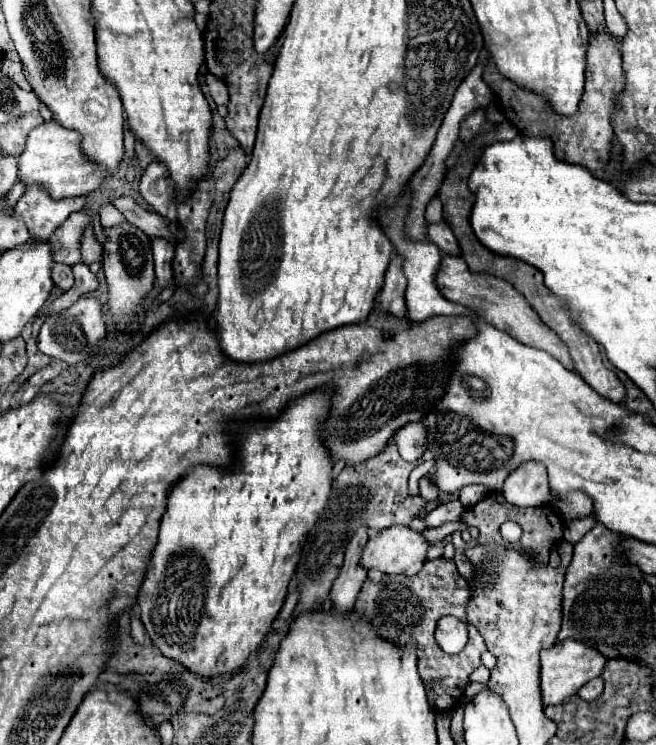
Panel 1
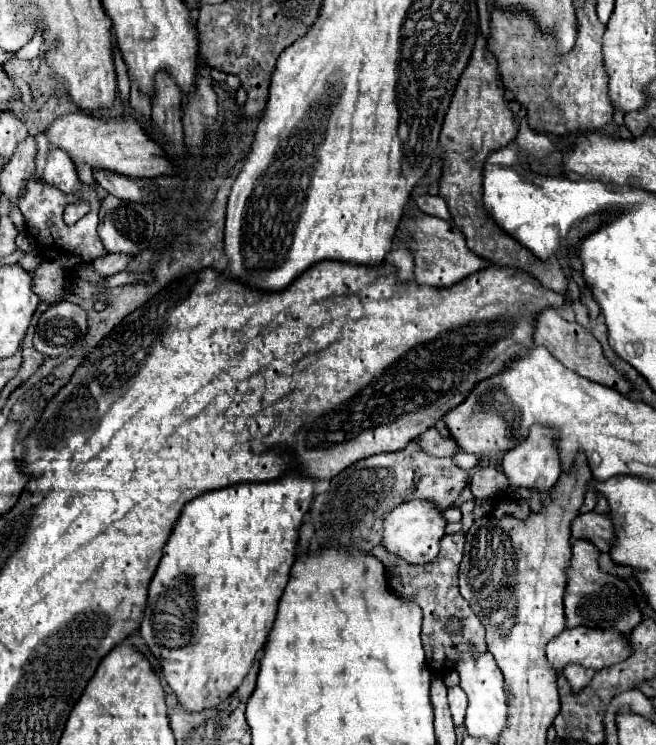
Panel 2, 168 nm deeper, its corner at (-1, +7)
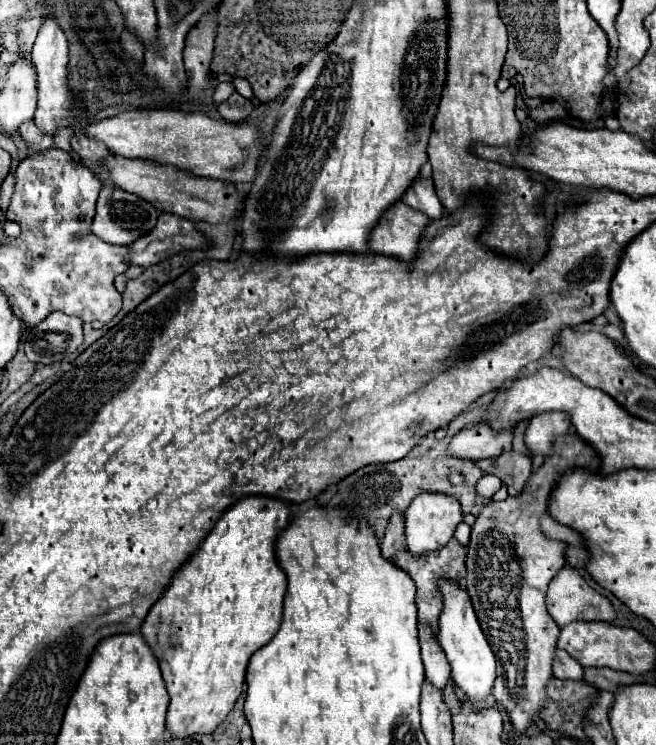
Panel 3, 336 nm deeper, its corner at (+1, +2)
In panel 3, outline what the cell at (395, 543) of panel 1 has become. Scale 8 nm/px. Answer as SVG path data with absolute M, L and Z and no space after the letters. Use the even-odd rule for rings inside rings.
M420 493L412 505L406 509L406 545L408 551L414 555L422 555L428 551L436 551L448 543L448 539L454 535L456 525L462 521L464 513L456 497L452 495L440 495L440 493Z

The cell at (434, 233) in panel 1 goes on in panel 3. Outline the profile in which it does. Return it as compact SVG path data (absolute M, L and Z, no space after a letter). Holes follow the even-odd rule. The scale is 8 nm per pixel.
M418 175L412 181L412 187L408 187L406 195L402 195L402 201L408 207L428 215L430 219L440 219L442 217L442 203L440 203L440 199L434 191L434 183L432 183L430 177Z

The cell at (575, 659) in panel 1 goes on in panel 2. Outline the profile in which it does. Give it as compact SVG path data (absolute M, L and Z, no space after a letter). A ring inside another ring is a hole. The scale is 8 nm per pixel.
M578 626L578 628L566 628L556 638L552 638L546 644L546 654L548 654L550 668L554 672L562 672L568 664L578 664L578 666L584 666L584 668L600 670L600 668L606 668L606 666L612 666L612 664L626 660L630 656L630 646L626 646L626 644L628 644L626 638L618 632L592 630L592 628L586 628L586 626Z

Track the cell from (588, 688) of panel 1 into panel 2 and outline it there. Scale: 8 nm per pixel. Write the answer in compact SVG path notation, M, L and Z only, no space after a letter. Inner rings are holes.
M570 664L570 666L566 666L566 670L562 674L568 678L572 690L582 690L582 688L586 688L590 684L590 678L594 678L596 672L588 670L588 668L582 668L582 666Z

